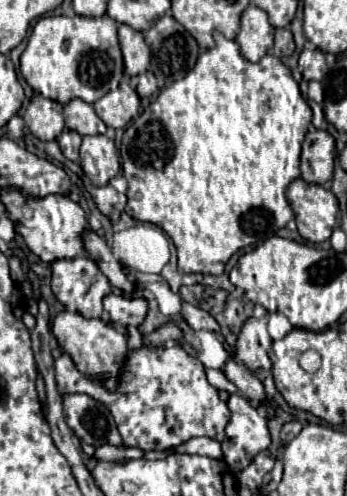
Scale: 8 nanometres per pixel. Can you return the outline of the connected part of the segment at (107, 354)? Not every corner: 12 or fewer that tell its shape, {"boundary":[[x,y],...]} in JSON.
{"boundary":[[79,312],[55,316],[53,334],[79,372],[115,390],[125,334]]}

